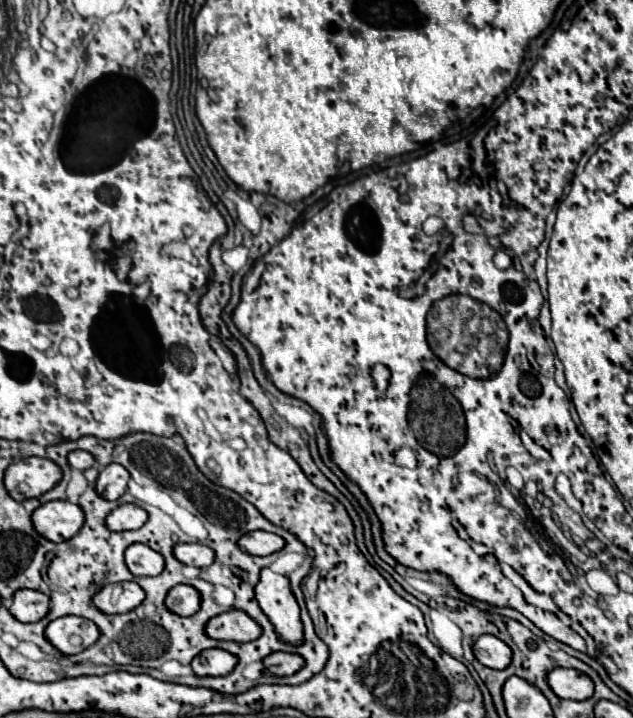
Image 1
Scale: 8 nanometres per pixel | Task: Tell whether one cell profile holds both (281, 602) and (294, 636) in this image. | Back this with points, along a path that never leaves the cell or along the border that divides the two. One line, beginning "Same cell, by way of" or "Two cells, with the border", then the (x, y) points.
Same cell, by way of (291, 618)

